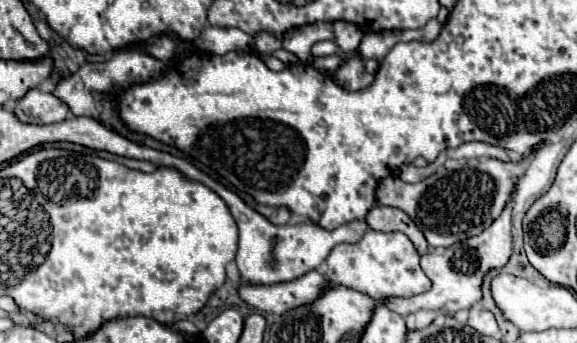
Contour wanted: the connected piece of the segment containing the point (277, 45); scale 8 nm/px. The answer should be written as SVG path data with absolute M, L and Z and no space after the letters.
M261 31L261 33L253 35L253 39L255 39L255 51L261 57L267 57L273 51L281 49L281 39L275 37L275 35L271 35L271 33L267 33L267 31Z

